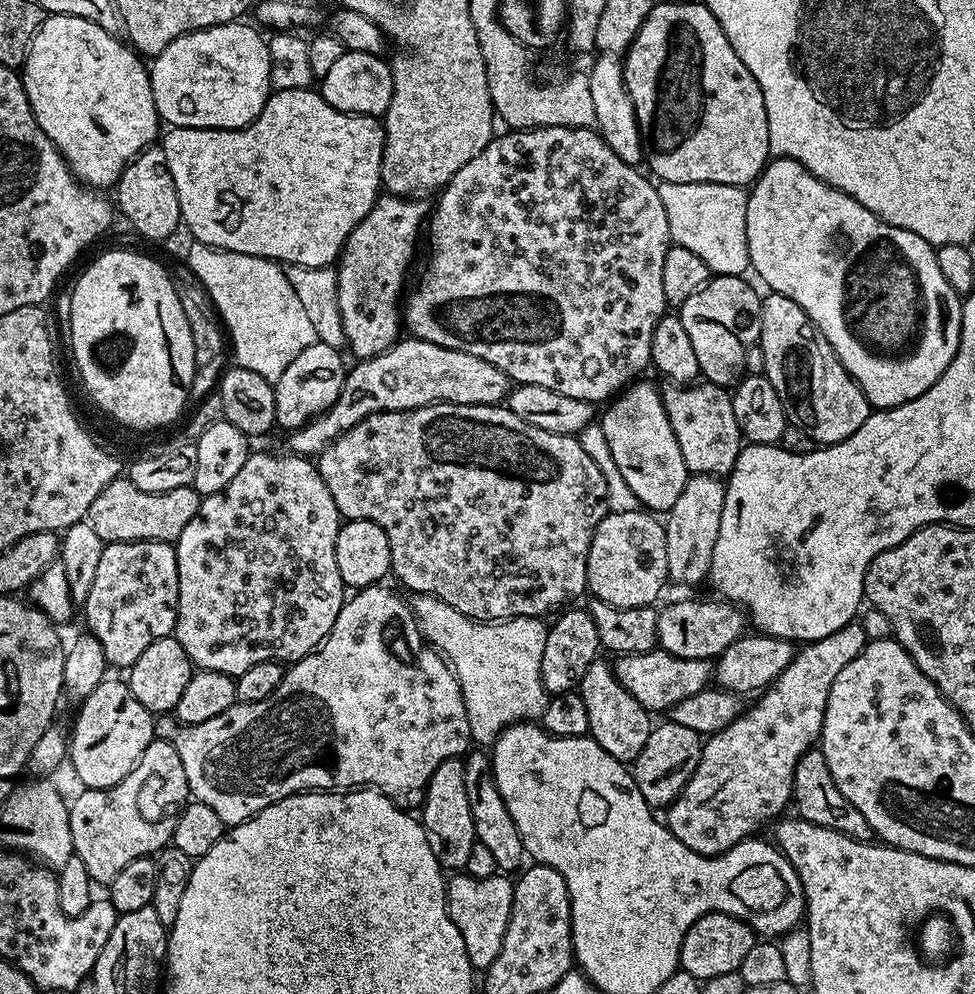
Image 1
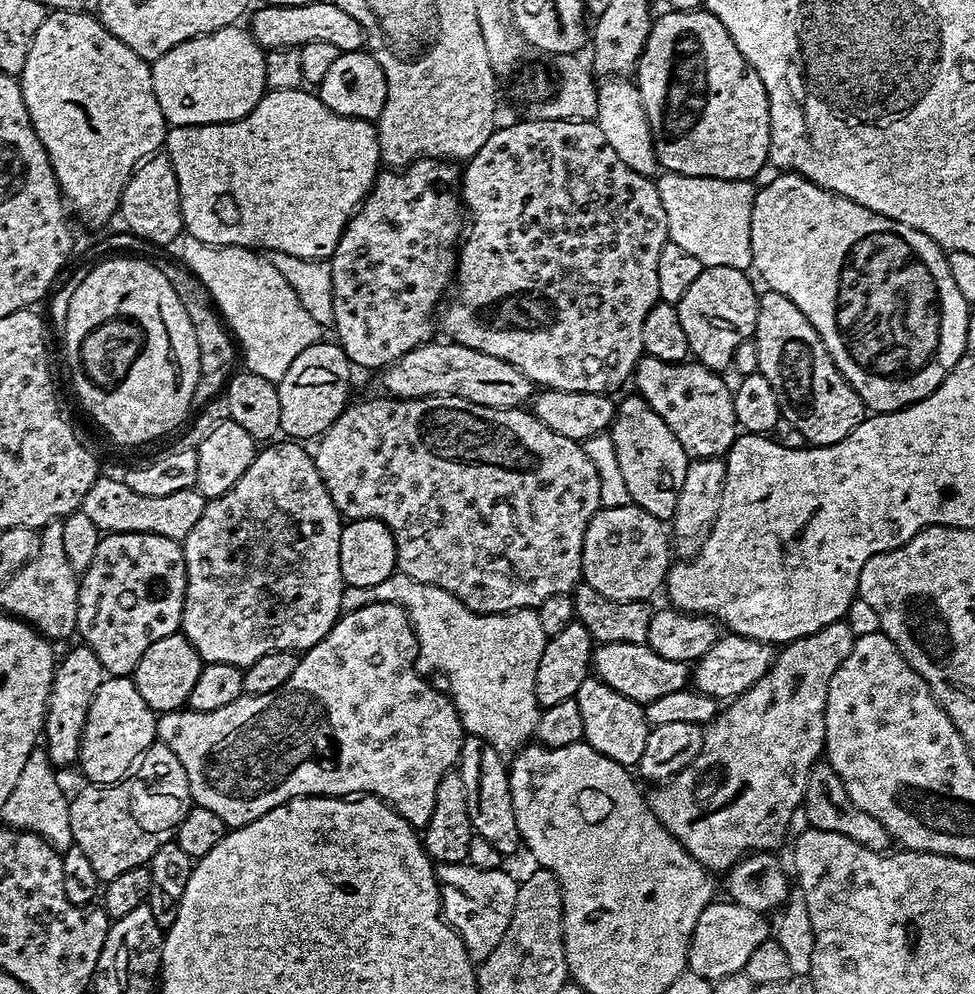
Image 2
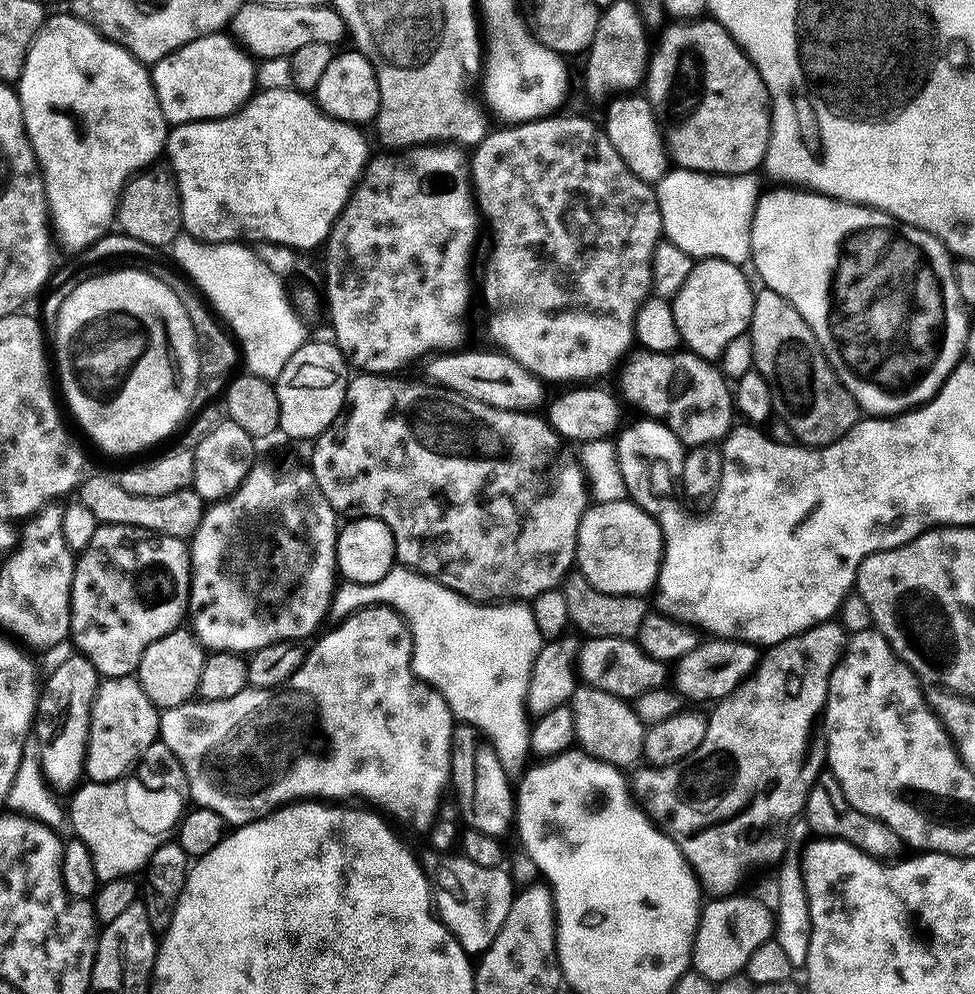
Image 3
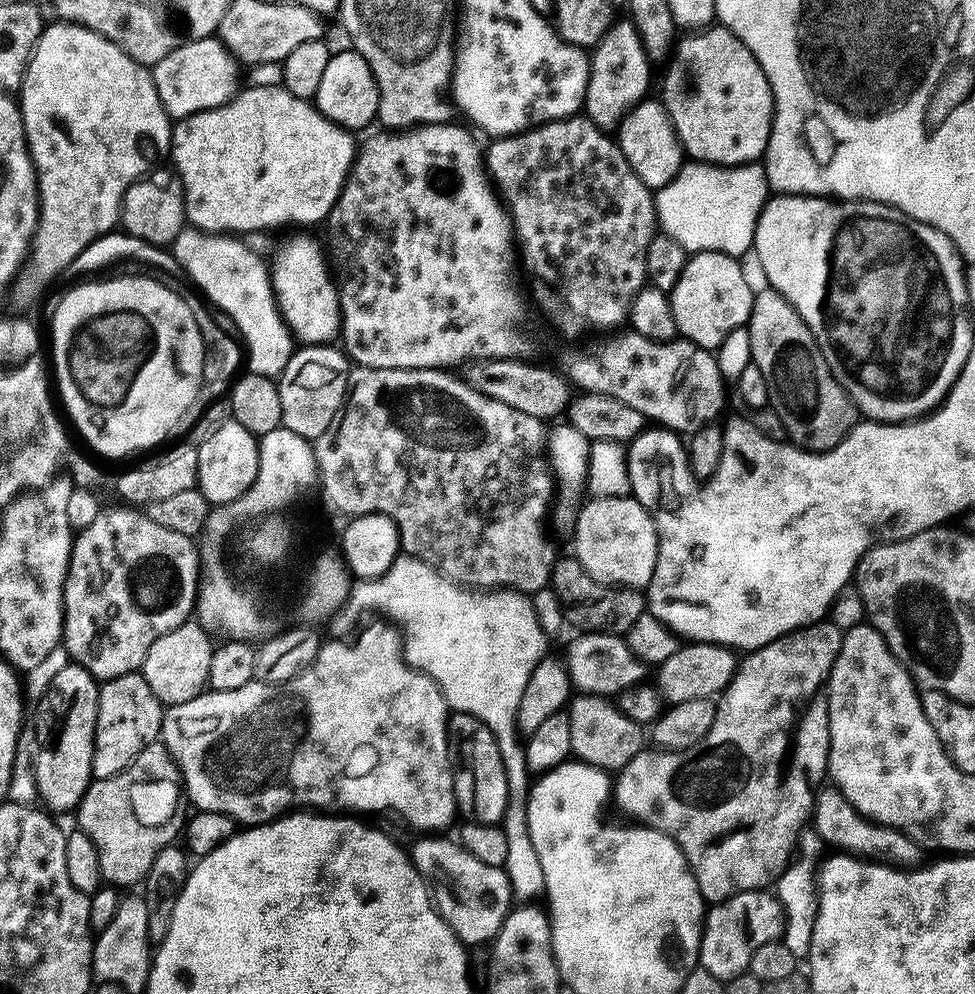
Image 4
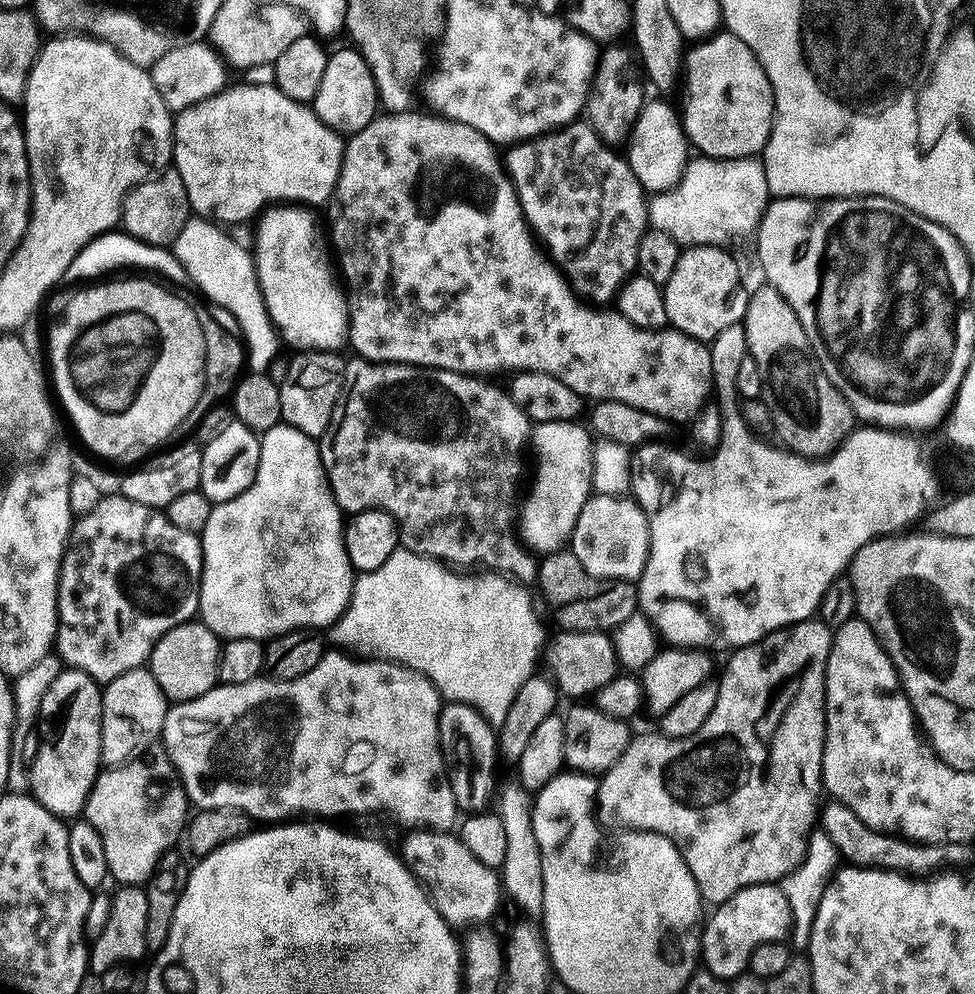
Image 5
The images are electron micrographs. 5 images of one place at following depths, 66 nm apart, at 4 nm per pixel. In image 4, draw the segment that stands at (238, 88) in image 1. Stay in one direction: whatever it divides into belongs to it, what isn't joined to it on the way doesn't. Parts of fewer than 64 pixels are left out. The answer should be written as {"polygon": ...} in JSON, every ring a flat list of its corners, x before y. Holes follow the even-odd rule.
{"polygon":[[209,38,178,46,151,69,151,74,158,98,169,117,183,118,207,108,217,108,232,99,238,91,236,68,238,64,232,53,219,39]]}

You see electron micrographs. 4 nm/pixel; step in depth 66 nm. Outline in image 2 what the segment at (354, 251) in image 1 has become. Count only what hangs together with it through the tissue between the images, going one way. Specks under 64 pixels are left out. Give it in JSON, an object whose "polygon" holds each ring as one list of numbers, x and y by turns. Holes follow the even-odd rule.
{"polygon":[[417,158,403,170,384,170,376,176,372,187,368,189,360,207,353,212,348,224,337,240,337,246,330,257,332,265,332,289,334,290,334,318,332,324,336,328,335,339,346,354,349,364,360,368,376,368,383,370,398,358,402,358,410,350,419,348,433,339,432,324,428,319,436,307,441,307,440,299,448,287,453,287,458,263,458,245,462,240,462,176,457,165,444,158]]}

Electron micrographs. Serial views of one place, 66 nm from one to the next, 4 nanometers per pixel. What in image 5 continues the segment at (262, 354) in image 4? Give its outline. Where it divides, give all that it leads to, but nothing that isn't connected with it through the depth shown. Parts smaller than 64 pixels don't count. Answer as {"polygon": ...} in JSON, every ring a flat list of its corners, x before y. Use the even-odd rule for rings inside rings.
{"polygon":[[190,218,182,226,174,245,176,261,190,274,190,278,211,303,224,308,238,322,244,332,243,343,248,344,248,352,254,359,268,356,278,345,278,333,272,326,272,319,264,305,260,293,260,283,256,280,256,265,251,251,248,252,232,236,227,236,219,223,208,218]]}

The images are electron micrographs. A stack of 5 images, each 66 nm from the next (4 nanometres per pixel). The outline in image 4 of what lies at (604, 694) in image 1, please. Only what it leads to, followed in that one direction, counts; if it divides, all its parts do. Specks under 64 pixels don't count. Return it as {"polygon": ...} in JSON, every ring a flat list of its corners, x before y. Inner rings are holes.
{"polygon":[[573,695,566,711,570,722,572,756,579,763,603,768,609,774,616,774,626,766,629,758,641,751,641,725,626,714,622,714,605,697]]}

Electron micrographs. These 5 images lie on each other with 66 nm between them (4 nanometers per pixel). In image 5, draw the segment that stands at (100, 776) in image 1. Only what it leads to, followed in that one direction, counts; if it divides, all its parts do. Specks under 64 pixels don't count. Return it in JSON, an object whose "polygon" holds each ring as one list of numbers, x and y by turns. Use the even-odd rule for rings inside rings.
{"polygon":[[141,666,118,674,118,678,107,681,102,688,102,738,100,759,105,765,115,766,141,755,143,748,161,739,164,719,170,702,162,694,162,686,154,678,151,667]]}

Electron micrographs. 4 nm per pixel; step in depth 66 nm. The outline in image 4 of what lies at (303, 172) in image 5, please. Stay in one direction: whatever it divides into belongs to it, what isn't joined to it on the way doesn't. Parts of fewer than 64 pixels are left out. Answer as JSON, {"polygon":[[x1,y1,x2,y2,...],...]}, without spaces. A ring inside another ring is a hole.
{"polygon":[[282,86,273,88,245,87,237,91,232,99,225,101,217,108,207,108,204,112,196,112,192,116,185,116,175,121,172,129,172,147,170,160,176,163,175,175,179,176,184,187,184,205,186,206,186,220,191,227,199,228,204,232,217,234,244,234,240,232,256,232,259,228,266,228,282,220,294,220,302,224,316,224,327,221,328,212,336,205,340,192,344,188,344,180,352,168,354,159,353,133,332,123,321,114,315,103,294,98]]}

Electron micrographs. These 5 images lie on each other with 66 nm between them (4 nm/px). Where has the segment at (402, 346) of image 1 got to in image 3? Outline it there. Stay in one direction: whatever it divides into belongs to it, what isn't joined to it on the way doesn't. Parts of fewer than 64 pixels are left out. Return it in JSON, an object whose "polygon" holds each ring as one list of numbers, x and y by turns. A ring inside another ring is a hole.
{"polygon":[[456,350,449,354,440,354,429,359,428,372,435,383,446,388,458,390,480,402,486,402,495,408,510,410,511,412,530,412,545,407,545,381,535,376,526,366,519,364,513,356,503,351,496,352,468,352]]}

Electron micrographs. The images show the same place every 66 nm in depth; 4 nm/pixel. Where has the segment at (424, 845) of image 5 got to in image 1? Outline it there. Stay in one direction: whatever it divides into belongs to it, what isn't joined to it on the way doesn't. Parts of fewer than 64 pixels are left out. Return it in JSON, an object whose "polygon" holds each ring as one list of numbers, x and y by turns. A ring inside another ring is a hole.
{"polygon":[[456,874,447,881,448,916,454,926,458,926,458,934,462,934,462,942,466,946,466,954,473,969,488,969,494,958,498,958,498,950,502,950,502,938,506,934,512,913,513,887,513,881,504,874,490,878]]}

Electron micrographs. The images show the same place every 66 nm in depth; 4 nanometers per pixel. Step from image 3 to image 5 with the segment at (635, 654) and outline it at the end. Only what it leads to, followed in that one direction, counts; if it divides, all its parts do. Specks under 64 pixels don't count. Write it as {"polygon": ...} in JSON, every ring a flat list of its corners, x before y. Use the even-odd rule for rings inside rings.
{"polygon":[[557,631,557,636,549,635,542,649,542,664,548,667,547,675,556,685,557,693,564,696,586,696,610,682,618,674,616,650,606,632,566,632]]}

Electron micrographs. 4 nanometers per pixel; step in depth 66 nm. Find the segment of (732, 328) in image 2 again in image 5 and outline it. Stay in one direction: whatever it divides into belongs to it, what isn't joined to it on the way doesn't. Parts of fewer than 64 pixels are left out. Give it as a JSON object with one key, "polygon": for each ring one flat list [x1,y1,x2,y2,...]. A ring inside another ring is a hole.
{"polygon":[[697,244,683,249,678,258,678,266,674,266,674,274,662,285,668,324,677,332,684,332,695,340,711,342,726,326,734,326,743,321,748,305,749,289,740,285,740,268,736,260,723,247,715,244]]}

